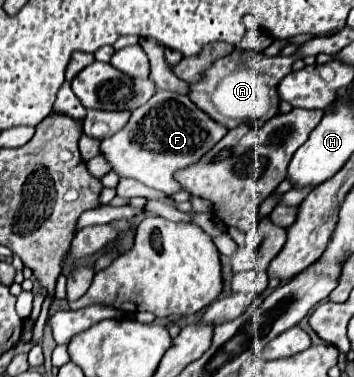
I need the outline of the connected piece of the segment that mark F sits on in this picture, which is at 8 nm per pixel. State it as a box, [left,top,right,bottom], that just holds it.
[99,90,225,196]

